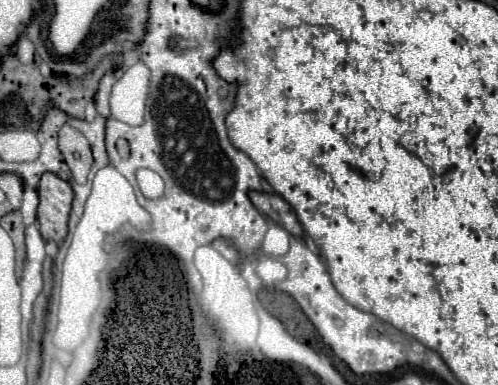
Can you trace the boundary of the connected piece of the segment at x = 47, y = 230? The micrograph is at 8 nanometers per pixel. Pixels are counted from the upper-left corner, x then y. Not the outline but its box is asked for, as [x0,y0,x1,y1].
[37,173,73,245]

